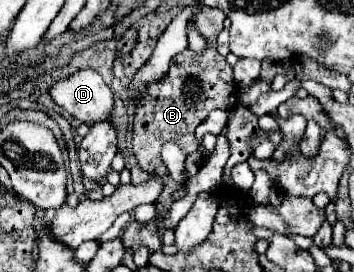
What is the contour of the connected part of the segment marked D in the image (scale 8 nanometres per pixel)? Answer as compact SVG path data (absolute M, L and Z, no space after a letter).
M80 70L68 80L52 86L50 96L84 124L110 120L114 114L114 98L102 76L94 70Z

